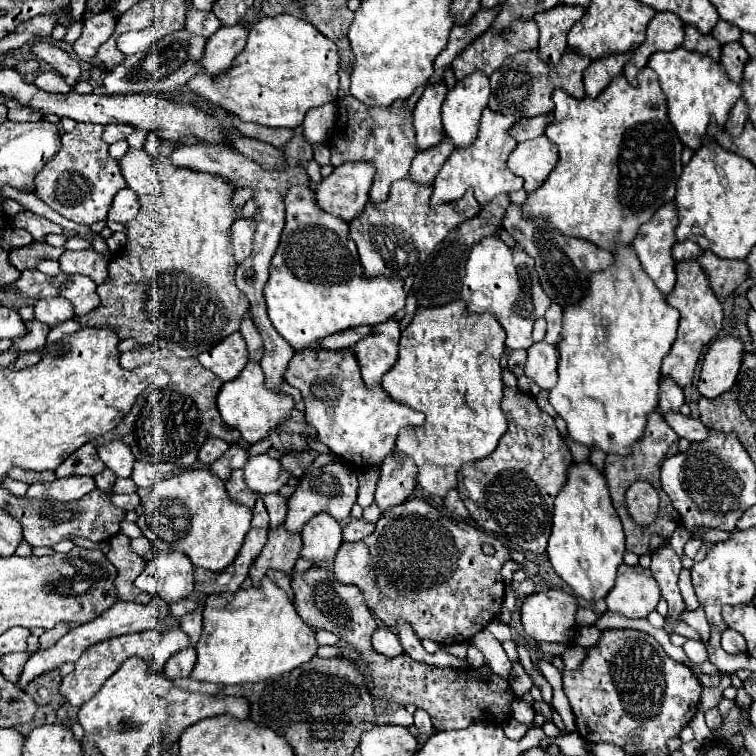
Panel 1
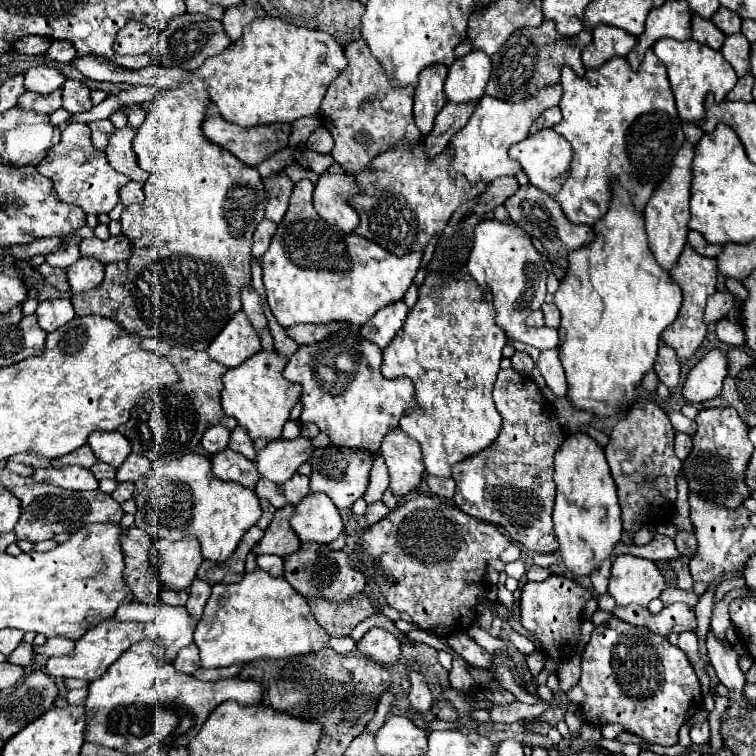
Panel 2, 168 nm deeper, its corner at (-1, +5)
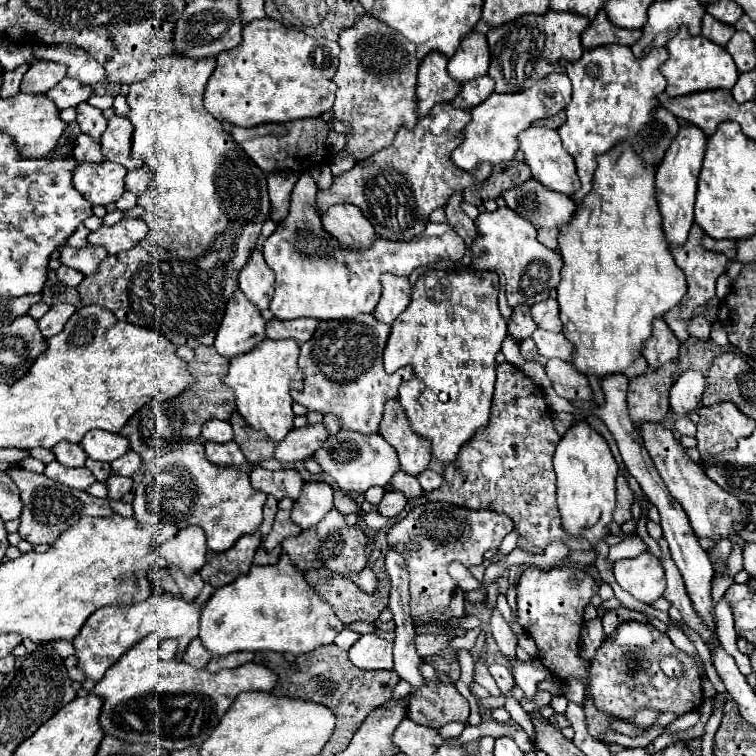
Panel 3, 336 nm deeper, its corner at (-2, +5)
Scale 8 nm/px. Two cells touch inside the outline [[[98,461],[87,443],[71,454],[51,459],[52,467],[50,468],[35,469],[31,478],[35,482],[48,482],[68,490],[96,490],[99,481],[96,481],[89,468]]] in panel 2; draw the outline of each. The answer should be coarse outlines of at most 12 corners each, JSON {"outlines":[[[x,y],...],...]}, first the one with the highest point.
{"outlines":[[[89,444],[61,458],[51,459],[53,468],[81,466],[98,462]],[[38,468],[35,482],[75,491],[96,490],[90,469]]]}

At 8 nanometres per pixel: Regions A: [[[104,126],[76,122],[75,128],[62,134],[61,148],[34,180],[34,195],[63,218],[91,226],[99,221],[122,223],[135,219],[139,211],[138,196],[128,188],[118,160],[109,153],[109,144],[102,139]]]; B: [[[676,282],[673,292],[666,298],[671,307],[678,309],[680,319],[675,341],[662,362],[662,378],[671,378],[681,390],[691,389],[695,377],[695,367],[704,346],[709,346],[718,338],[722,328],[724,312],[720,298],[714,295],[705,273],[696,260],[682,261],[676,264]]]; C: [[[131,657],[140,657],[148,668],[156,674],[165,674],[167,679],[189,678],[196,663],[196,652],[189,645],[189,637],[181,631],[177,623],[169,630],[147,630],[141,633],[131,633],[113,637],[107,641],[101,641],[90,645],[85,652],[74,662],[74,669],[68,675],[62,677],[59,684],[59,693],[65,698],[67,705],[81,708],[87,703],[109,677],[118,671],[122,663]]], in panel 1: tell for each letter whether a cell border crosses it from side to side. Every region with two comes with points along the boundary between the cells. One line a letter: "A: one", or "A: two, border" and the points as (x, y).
A: two, border (126, 186), (123, 186), (112, 198), (106, 219)
B: one
C: two, border (190, 646), (186, 646), (173, 654), (164, 663), (163, 673)

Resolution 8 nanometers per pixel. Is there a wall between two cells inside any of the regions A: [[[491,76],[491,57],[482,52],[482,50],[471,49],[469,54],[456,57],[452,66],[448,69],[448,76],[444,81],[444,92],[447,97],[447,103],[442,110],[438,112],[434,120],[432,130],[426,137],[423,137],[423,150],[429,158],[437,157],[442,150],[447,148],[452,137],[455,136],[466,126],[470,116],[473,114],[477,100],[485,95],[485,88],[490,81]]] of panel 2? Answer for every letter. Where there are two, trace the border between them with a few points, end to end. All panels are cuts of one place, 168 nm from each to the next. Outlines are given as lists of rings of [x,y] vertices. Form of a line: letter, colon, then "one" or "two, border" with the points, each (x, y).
A: two, border (447, 101), (453, 101), (457, 104), (476, 101)

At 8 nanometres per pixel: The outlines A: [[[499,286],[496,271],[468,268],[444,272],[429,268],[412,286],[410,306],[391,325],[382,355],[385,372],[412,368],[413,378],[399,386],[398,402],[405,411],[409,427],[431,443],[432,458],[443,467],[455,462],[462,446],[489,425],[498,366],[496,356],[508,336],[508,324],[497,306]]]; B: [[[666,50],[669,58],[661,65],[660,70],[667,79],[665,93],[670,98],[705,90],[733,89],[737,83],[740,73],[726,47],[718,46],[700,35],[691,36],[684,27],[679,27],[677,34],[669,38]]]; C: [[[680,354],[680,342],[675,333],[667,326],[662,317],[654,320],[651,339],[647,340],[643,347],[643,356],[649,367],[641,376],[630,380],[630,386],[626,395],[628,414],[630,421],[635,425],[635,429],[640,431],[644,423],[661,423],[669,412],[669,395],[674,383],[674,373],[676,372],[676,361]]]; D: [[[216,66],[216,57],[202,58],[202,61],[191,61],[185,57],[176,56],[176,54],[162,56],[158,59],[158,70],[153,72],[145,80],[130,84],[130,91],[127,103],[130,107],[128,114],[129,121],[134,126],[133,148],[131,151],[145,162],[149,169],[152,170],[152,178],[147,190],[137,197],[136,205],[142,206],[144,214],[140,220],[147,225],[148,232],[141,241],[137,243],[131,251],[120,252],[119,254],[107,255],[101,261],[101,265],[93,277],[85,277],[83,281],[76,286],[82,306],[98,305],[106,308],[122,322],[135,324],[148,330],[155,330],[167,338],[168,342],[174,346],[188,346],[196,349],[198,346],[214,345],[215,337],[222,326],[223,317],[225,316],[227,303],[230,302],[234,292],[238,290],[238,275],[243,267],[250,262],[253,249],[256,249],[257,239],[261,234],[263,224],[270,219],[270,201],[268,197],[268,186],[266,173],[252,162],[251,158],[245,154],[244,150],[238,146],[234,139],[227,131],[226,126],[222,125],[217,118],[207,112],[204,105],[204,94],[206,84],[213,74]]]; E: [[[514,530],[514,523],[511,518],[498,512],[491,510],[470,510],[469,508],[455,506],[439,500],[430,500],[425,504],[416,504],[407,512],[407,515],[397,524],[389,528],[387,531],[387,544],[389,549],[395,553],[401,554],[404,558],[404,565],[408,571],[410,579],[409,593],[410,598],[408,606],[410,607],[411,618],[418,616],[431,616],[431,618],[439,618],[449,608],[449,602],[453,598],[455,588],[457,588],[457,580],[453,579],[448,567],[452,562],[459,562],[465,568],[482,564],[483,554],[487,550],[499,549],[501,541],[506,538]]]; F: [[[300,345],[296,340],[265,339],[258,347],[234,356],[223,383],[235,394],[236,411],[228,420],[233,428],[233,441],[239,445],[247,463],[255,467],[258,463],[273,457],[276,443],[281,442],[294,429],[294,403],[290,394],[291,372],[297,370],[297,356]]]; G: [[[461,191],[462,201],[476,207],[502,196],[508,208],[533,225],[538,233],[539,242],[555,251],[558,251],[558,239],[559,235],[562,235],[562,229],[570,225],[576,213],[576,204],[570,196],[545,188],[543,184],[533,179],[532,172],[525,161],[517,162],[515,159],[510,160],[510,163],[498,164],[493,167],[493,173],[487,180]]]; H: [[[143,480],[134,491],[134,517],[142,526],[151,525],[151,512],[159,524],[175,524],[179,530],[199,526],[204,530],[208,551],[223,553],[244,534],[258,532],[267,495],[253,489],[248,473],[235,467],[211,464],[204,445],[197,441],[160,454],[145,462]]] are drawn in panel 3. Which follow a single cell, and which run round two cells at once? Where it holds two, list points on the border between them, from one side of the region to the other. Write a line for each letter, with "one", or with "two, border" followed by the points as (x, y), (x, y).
A: one
B: one
C: two, border (675, 361), (671, 360), (656, 369), (649, 367)
D: one
E: one
F: two, border (235, 411), (249, 425), (262, 431), (275, 443)
G: two, border (532, 177), (510, 187), (502, 195)
H: one

